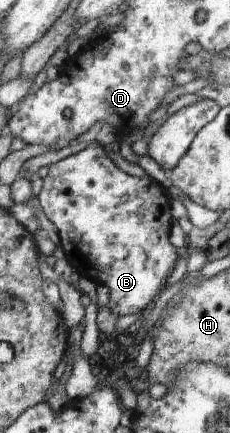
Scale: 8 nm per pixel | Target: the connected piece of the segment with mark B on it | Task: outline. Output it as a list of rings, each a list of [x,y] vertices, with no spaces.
[[[100,143],[90,144],[81,152],[50,165],[38,201],[57,228],[67,261],[82,277],[97,285],[111,310],[119,316],[138,312],[145,314],[149,305],[163,291],[164,283],[176,267],[176,261],[183,255],[180,249],[170,243],[173,218],[170,209],[172,203],[168,199],[170,195],[166,195],[166,188],[150,176],[137,177],[122,171],[108,157],[103,146]]]

